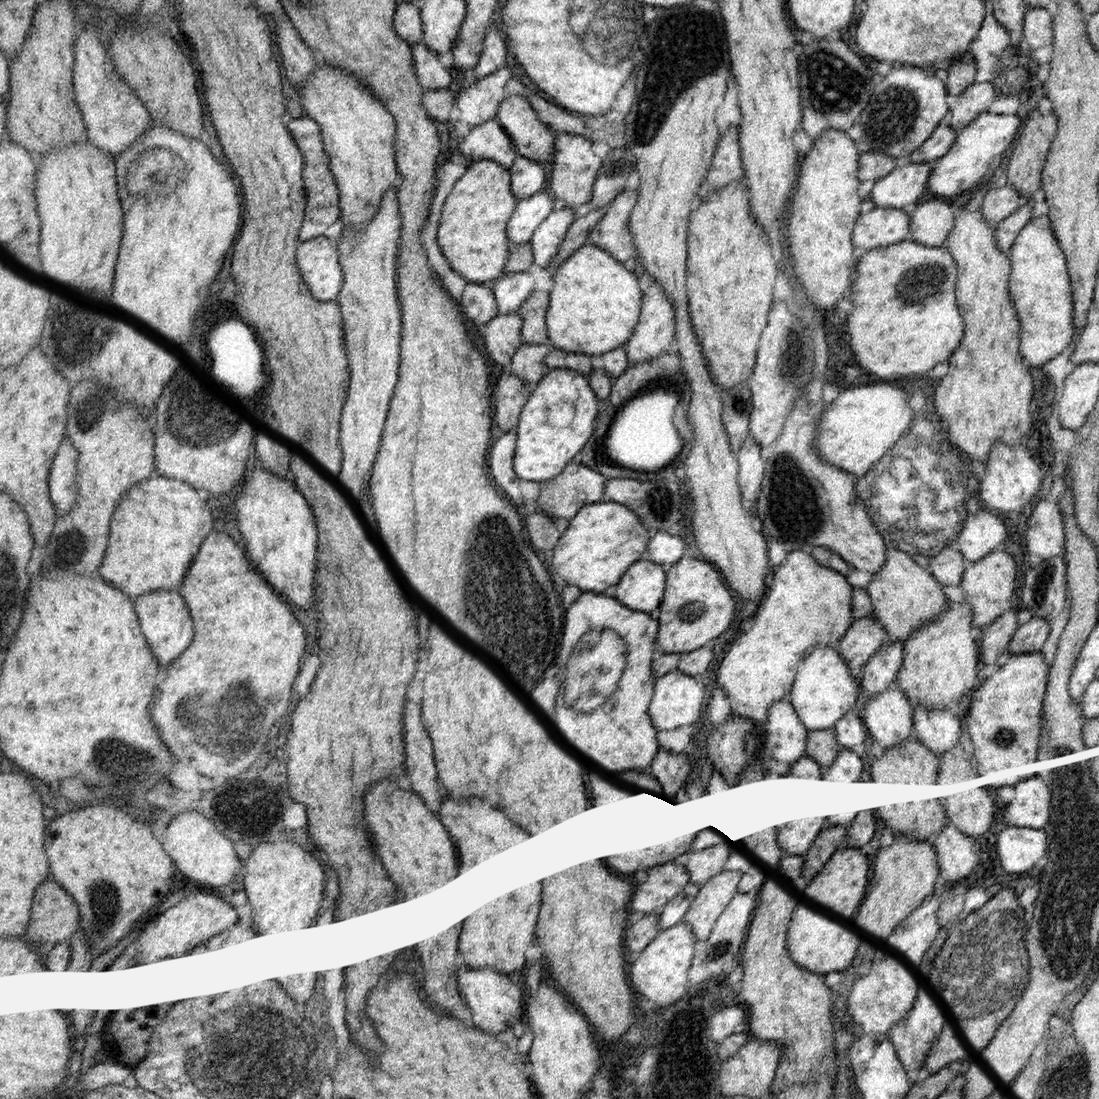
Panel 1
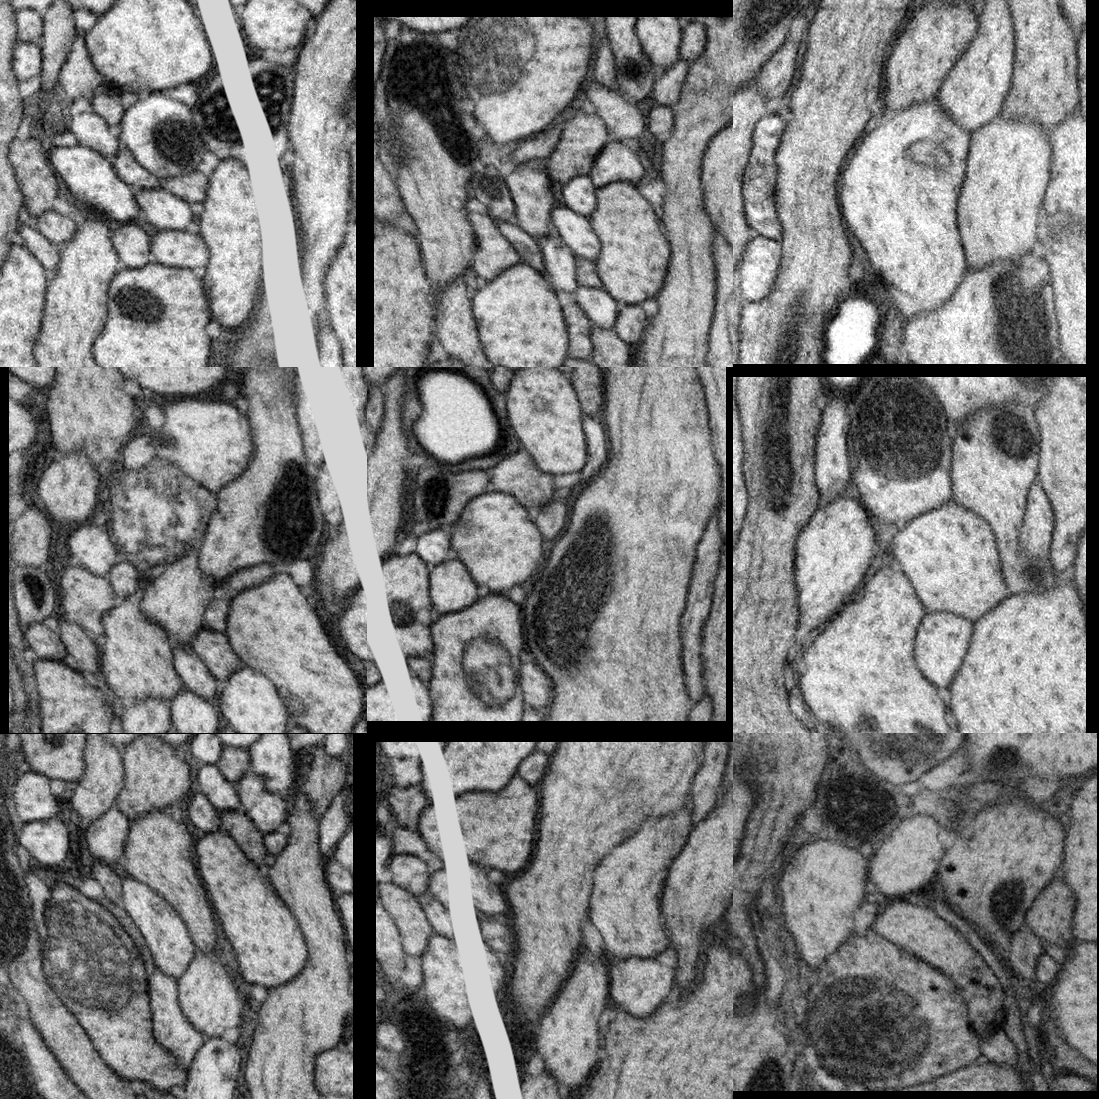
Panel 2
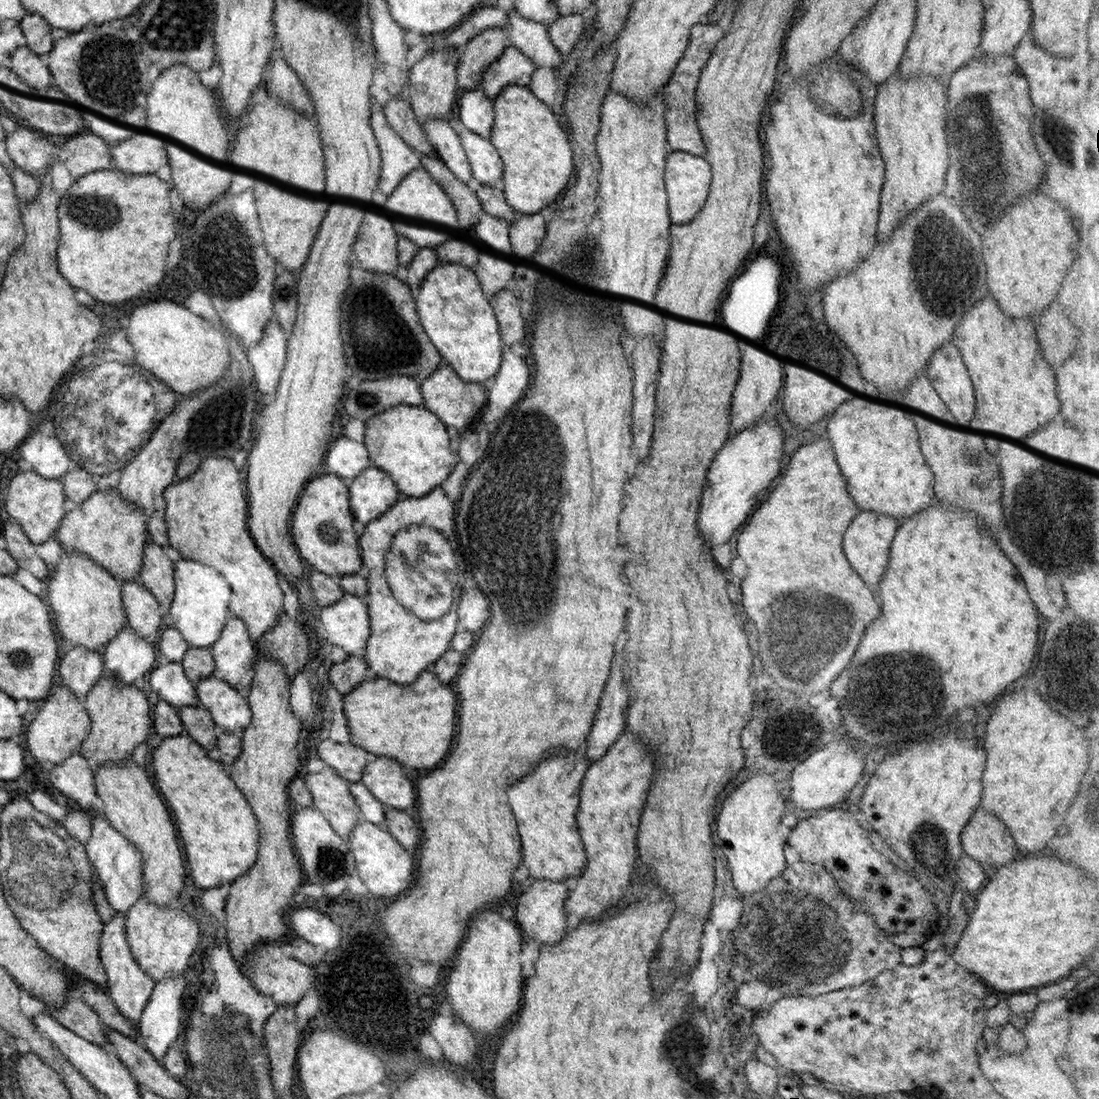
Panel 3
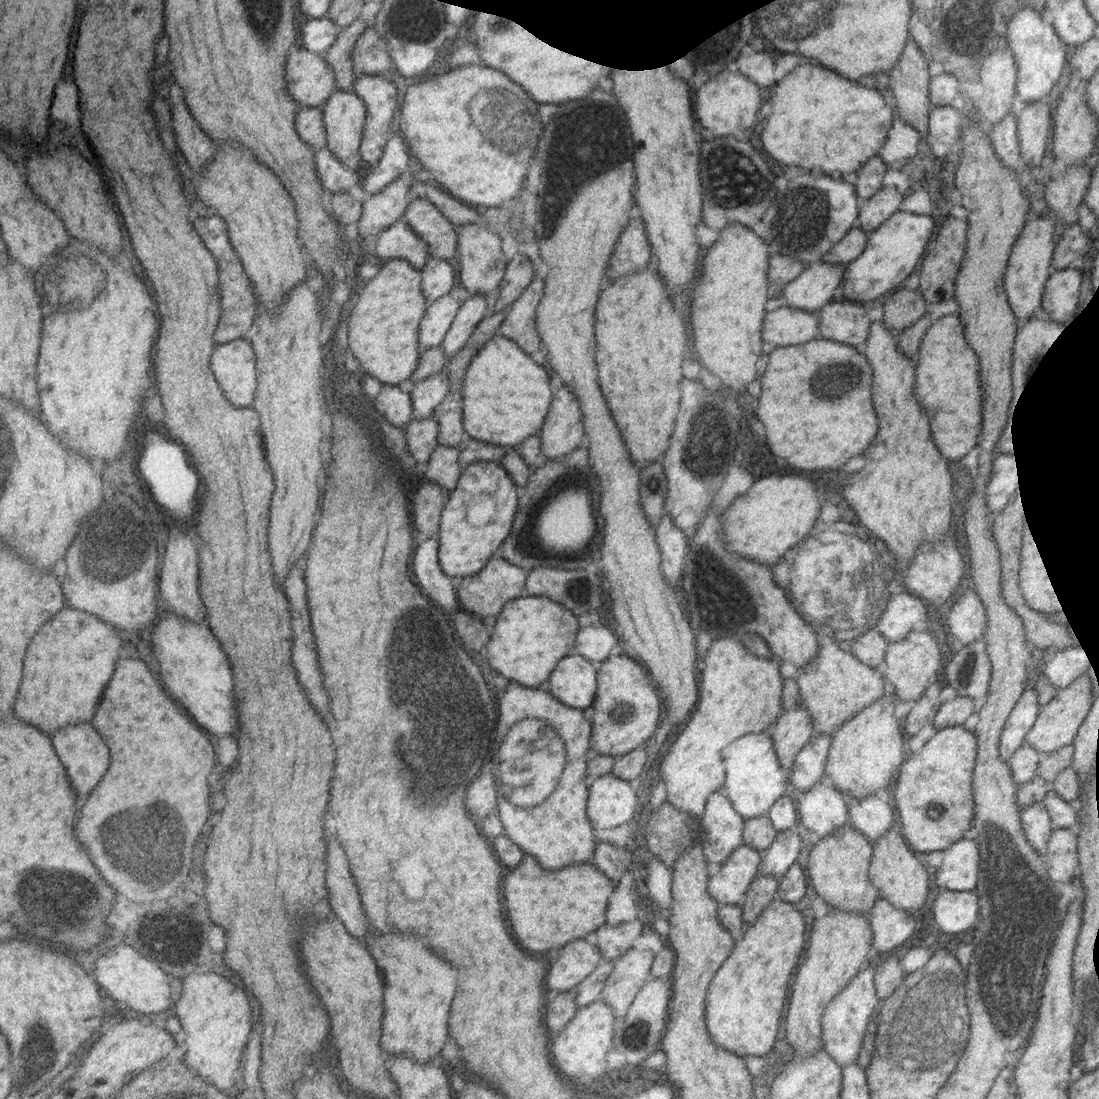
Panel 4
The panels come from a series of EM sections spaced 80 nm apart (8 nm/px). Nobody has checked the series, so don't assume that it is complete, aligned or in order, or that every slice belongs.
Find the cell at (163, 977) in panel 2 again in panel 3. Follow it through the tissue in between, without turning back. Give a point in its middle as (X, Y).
(130, 988)

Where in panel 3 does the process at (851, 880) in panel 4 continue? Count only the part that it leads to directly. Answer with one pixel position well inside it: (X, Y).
(120, 714)

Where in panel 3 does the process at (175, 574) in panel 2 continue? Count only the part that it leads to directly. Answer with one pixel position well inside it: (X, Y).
(112, 533)

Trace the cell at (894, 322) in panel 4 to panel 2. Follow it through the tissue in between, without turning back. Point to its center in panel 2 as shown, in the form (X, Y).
(59, 229)

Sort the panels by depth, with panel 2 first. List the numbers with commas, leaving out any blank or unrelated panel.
2, 1, 4, 3

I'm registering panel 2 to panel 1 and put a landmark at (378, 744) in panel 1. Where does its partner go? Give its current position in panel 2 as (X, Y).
(733, 752)

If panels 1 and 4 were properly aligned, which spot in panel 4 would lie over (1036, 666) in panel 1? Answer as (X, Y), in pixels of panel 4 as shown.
(961, 739)

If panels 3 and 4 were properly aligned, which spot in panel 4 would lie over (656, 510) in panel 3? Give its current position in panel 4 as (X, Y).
(293, 711)

